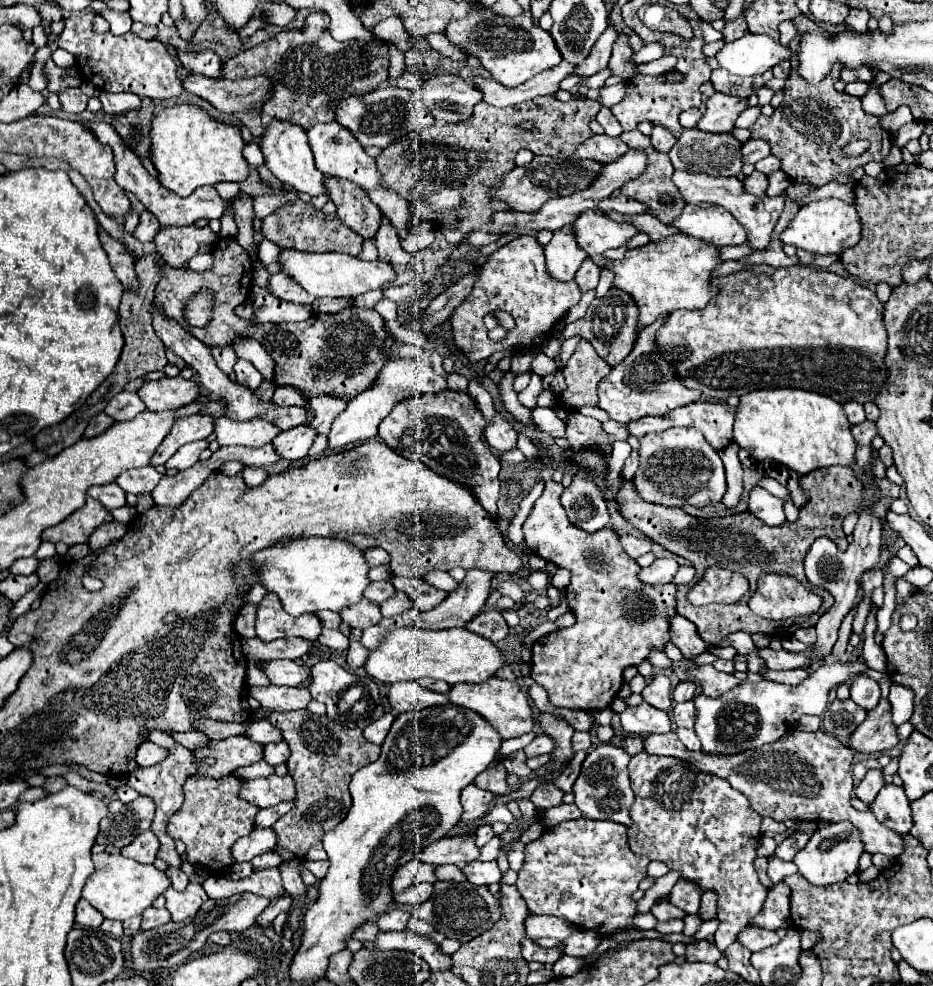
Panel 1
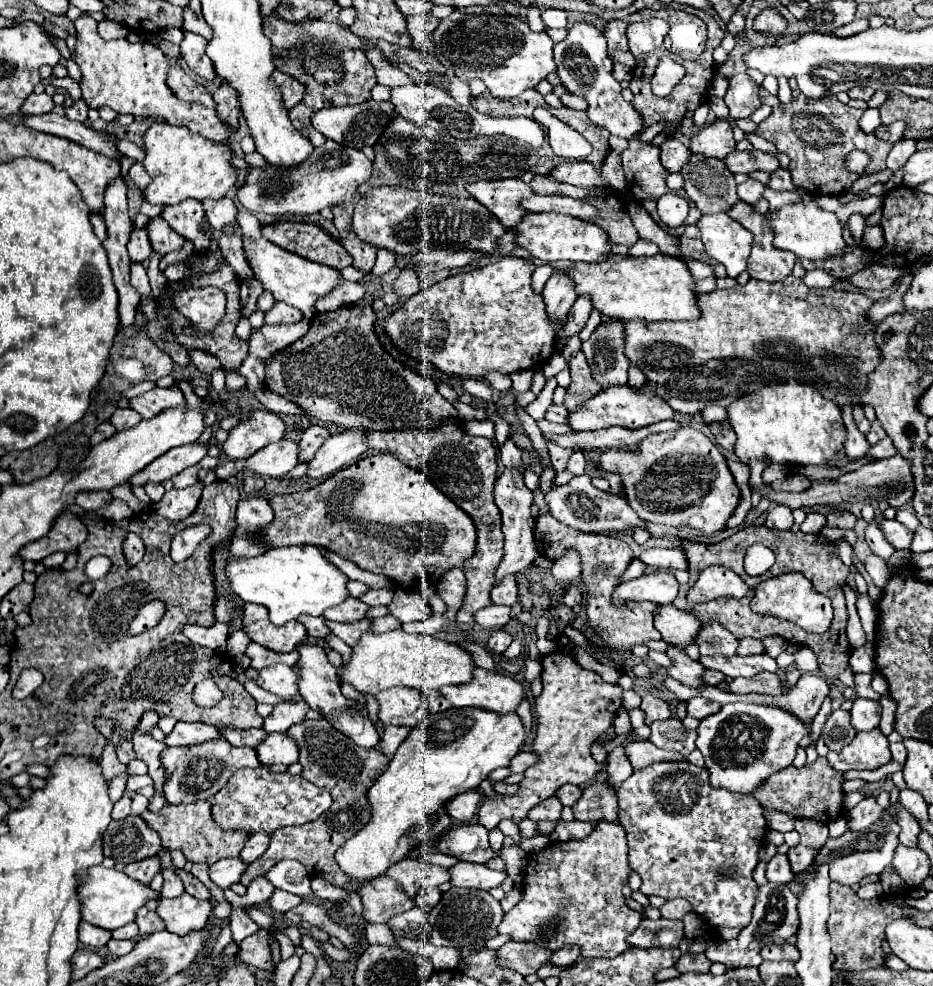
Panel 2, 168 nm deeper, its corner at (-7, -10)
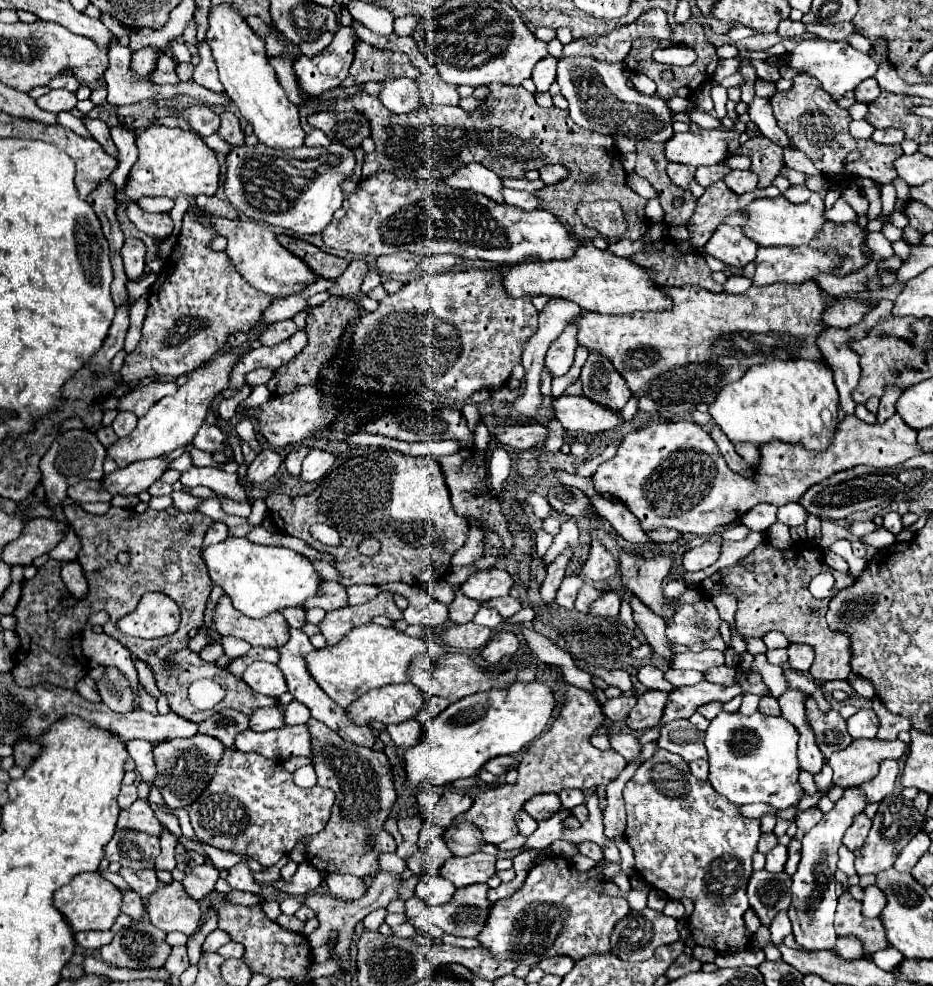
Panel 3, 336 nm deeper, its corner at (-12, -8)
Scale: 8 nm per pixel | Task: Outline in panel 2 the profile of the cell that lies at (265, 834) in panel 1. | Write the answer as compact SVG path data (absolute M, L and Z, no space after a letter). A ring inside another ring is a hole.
M226 858L226 860L218 860L216 864L212 864L208 870L208 876L216 886L220 886L224 890L230 884L240 882L240 876L244 870L246 870L246 866L240 864L240 858Z

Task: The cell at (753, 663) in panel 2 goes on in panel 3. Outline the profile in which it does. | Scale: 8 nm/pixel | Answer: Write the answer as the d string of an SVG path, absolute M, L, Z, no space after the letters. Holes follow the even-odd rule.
M703 650L703 652L685 652L685 654L675 654L671 666L681 668L681 670L699 670L707 672L715 666L725 664L725 654L719 650Z

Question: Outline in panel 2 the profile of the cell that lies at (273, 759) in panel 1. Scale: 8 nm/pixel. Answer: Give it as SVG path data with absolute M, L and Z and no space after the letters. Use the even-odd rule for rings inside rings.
M288 732L284 734L268 734L256 748L258 760L262 764L294 764L298 762L298 744L294 738L288 736Z

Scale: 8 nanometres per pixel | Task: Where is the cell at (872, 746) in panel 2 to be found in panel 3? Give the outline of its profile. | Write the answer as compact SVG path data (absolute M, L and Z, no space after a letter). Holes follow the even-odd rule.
M879 738L853 740L841 752L829 758L833 768L833 782L843 788L859 786L879 772L881 760L897 760L905 752L903 742L881 742Z

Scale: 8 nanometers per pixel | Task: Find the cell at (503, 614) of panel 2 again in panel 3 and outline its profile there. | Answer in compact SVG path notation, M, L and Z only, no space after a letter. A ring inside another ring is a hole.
M481 606L481 608L479 608L479 612L475 614L473 622L475 622L475 624L481 624L481 626L497 628L497 626L503 622L503 618L497 614L497 610L489 610L487 606Z

